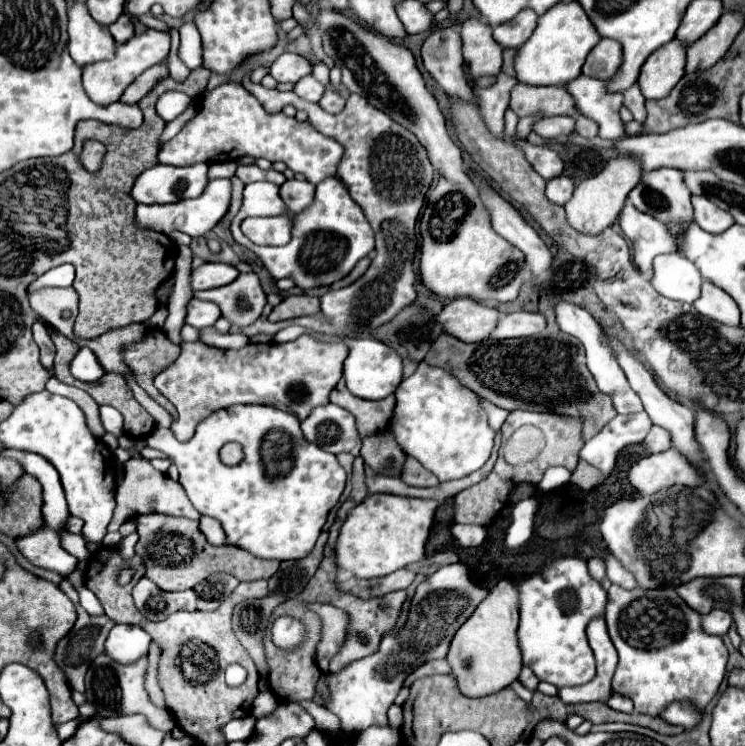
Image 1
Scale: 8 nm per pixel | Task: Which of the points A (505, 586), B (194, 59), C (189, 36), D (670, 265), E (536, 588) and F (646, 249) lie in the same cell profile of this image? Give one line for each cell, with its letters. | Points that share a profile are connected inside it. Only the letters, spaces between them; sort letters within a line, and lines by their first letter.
A
B C
D
E
F

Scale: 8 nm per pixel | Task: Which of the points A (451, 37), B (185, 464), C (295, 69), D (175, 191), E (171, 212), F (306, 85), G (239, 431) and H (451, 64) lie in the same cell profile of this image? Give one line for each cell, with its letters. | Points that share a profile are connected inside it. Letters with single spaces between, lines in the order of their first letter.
A H
B G
C
D
E
F

